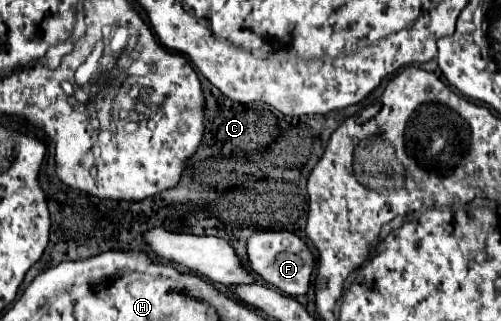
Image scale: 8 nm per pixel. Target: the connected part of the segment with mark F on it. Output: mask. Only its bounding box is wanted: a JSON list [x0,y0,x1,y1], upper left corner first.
[248,231,316,297]

